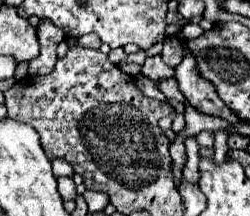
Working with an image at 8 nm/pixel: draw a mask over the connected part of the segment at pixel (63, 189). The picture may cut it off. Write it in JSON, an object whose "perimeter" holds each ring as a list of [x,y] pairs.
{"perimeter":[[[58,178],[58,192],[64,200],[74,200],[76,198],[76,186],[72,178]]]}

